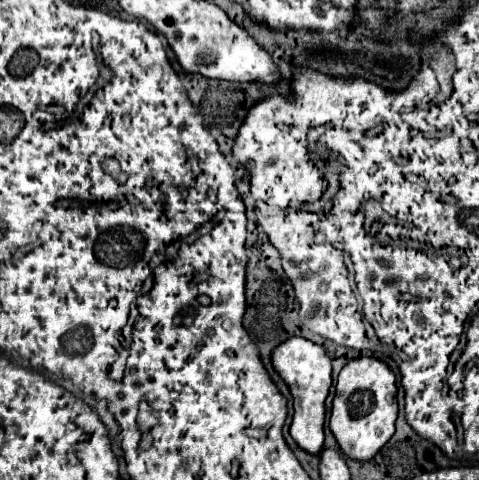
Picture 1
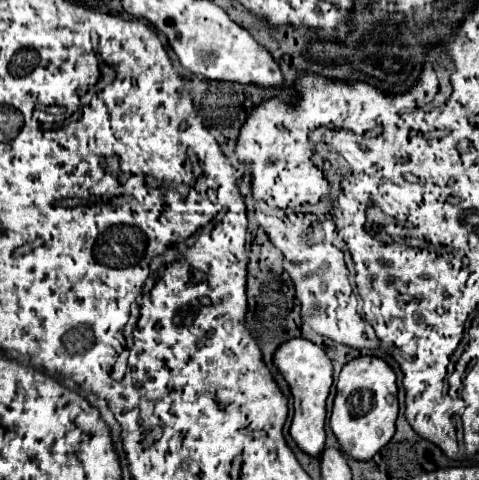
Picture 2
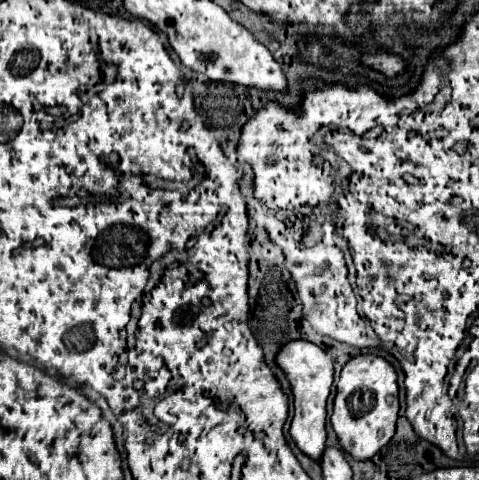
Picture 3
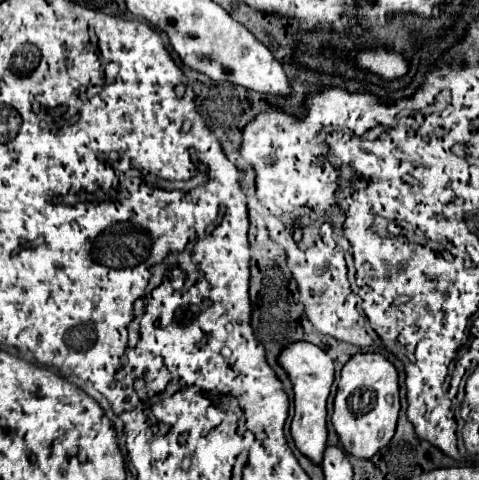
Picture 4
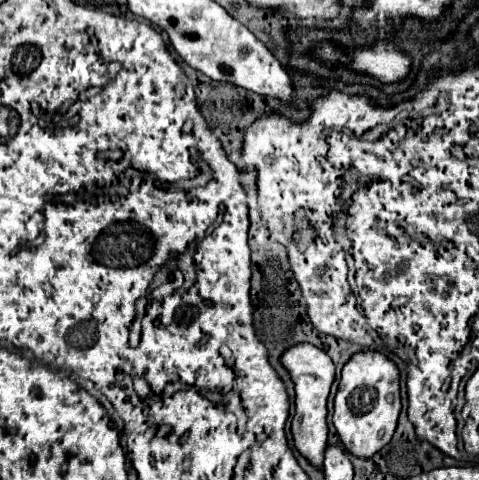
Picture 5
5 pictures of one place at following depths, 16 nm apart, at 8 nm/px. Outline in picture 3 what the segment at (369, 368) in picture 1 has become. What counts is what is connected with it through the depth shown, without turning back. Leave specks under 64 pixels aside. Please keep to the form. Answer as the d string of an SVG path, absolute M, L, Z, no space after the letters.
M356 356L340 372L330 424L346 454L356 460L370 460L394 436L398 418L398 384L394 368L380 356Z

